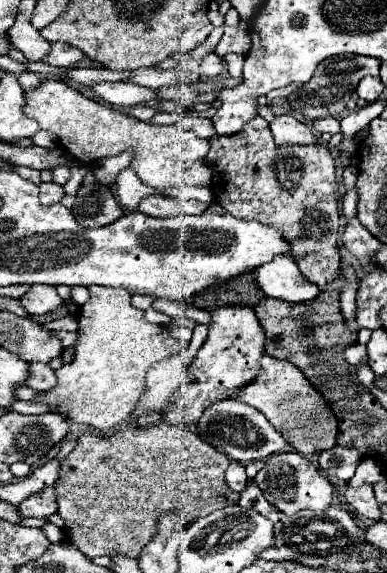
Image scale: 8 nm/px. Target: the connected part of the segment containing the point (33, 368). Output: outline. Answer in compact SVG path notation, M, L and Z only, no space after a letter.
M32 362L30 364L30 378L28 386L34 390L50 390L56 386L56 374L48 364Z

